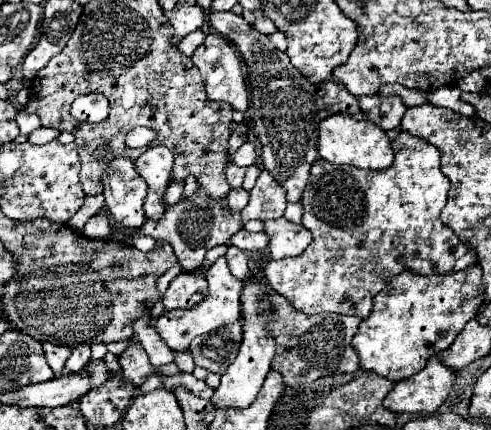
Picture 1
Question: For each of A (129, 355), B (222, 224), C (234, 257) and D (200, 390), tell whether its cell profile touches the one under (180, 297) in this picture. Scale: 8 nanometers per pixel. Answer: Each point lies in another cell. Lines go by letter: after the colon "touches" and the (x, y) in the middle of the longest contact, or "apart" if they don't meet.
A: apart
B: touches (192, 271)
C: apart
D: apart

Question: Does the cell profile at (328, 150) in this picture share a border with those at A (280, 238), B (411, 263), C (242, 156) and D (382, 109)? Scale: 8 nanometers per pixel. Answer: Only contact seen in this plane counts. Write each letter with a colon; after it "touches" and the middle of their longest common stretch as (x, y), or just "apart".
A: apart
B: touches (360, 167)
C: apart
D: touches (375, 123)

